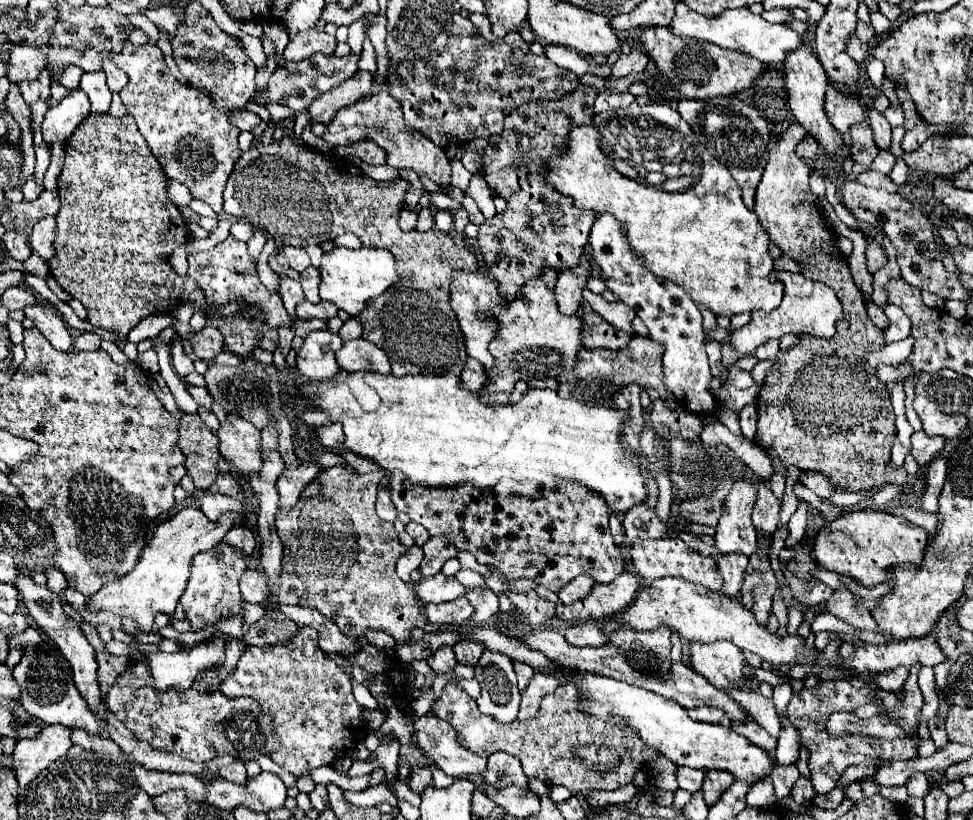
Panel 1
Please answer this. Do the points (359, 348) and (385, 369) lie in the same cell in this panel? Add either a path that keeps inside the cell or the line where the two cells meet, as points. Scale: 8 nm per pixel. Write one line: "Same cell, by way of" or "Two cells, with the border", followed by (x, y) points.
Same cell, by way of (375, 355)

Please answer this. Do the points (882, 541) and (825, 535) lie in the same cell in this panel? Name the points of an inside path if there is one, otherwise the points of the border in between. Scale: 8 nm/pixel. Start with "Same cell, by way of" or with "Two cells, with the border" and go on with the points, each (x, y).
Same cell, by way of (869, 553), (846, 546)

